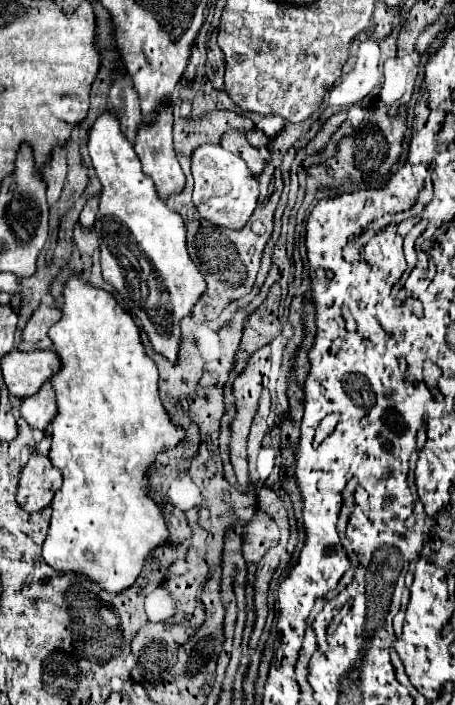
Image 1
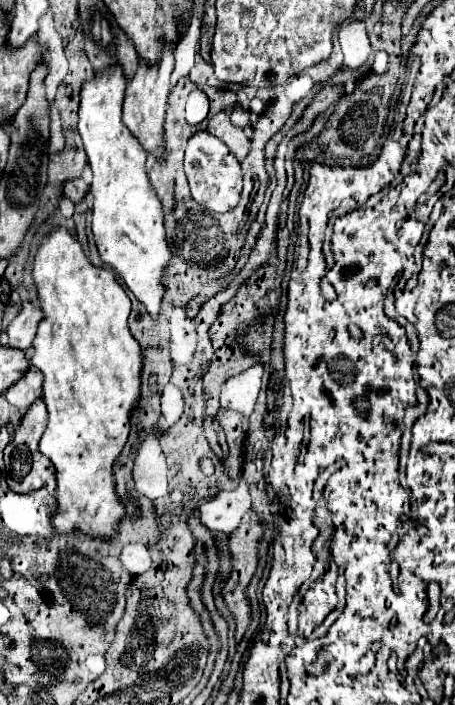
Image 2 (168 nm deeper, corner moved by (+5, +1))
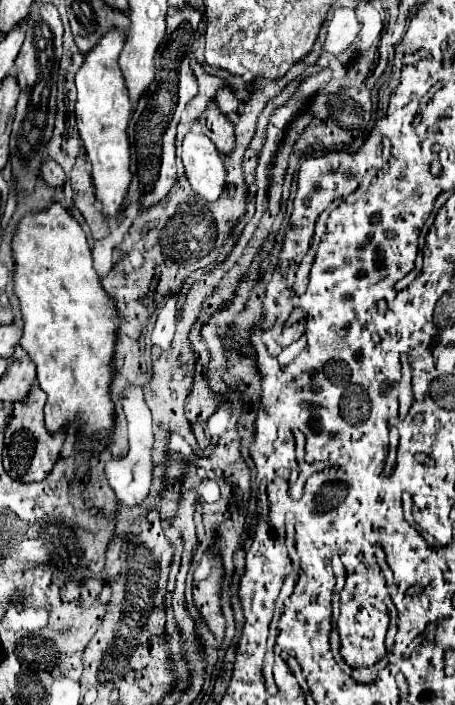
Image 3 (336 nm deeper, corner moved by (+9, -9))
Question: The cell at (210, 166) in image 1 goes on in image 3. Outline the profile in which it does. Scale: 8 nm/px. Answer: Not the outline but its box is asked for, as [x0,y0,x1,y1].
[182,133,226,203]

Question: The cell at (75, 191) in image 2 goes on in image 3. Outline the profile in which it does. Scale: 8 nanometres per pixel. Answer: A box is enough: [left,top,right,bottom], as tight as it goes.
[42,159,68,189]

